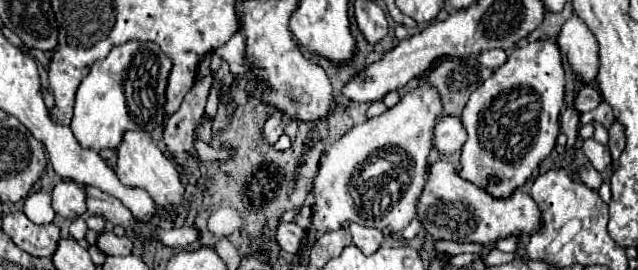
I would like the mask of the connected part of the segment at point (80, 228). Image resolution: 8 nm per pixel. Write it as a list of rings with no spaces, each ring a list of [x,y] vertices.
[[[77,217],[77,219],[69,225],[69,233],[71,233],[77,241],[81,241],[81,239],[85,237],[85,233],[87,233],[87,225],[85,225],[83,217]]]

